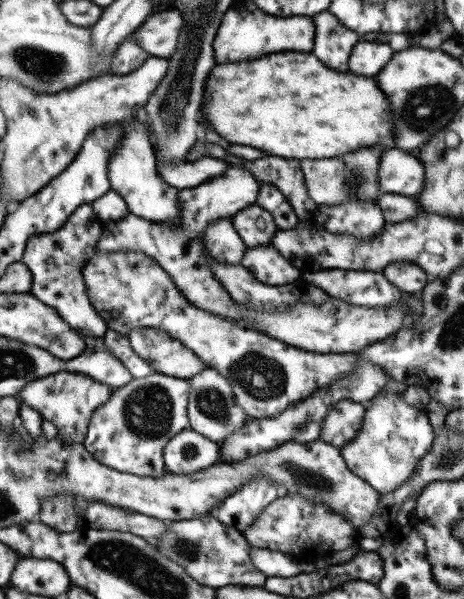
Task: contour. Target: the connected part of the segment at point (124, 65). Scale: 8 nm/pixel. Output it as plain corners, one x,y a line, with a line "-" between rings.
135,33
128,34
115,49
109,73
112,75
124,75
134,71
147,57
149,53
144,51
135,40

